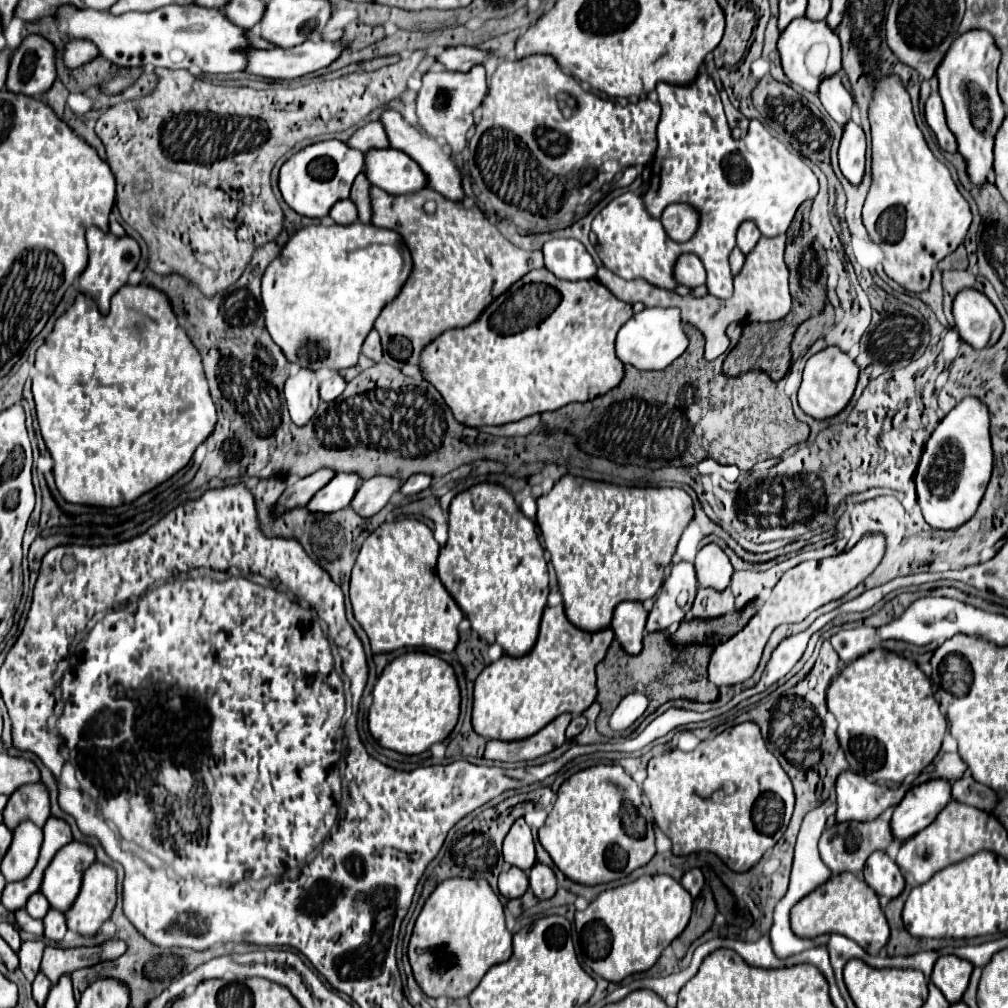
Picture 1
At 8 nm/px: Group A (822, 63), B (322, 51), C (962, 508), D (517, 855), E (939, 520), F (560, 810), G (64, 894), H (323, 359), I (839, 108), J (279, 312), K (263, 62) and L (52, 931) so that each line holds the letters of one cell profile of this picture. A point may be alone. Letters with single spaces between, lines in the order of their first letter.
A
B K
C E
D
F
G
H J
I
L

